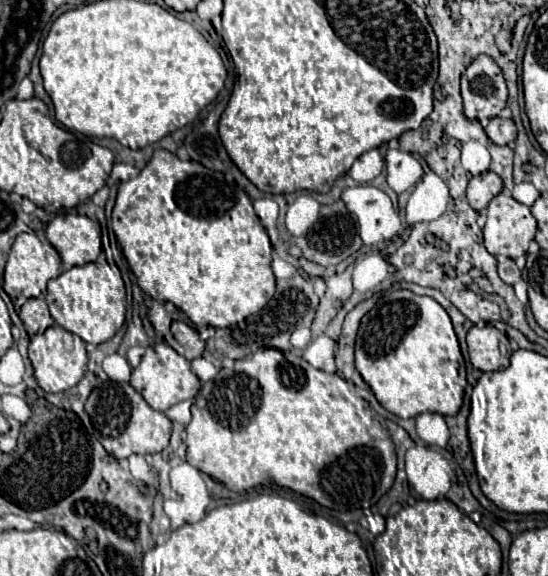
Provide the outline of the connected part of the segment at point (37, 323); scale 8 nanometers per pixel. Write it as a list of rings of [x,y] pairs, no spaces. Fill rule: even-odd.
[[[30,298],[18,312],[20,320],[24,322],[24,328],[28,332],[28,336],[34,334],[42,334],[46,328],[50,328],[54,324],[48,306],[42,298]]]

